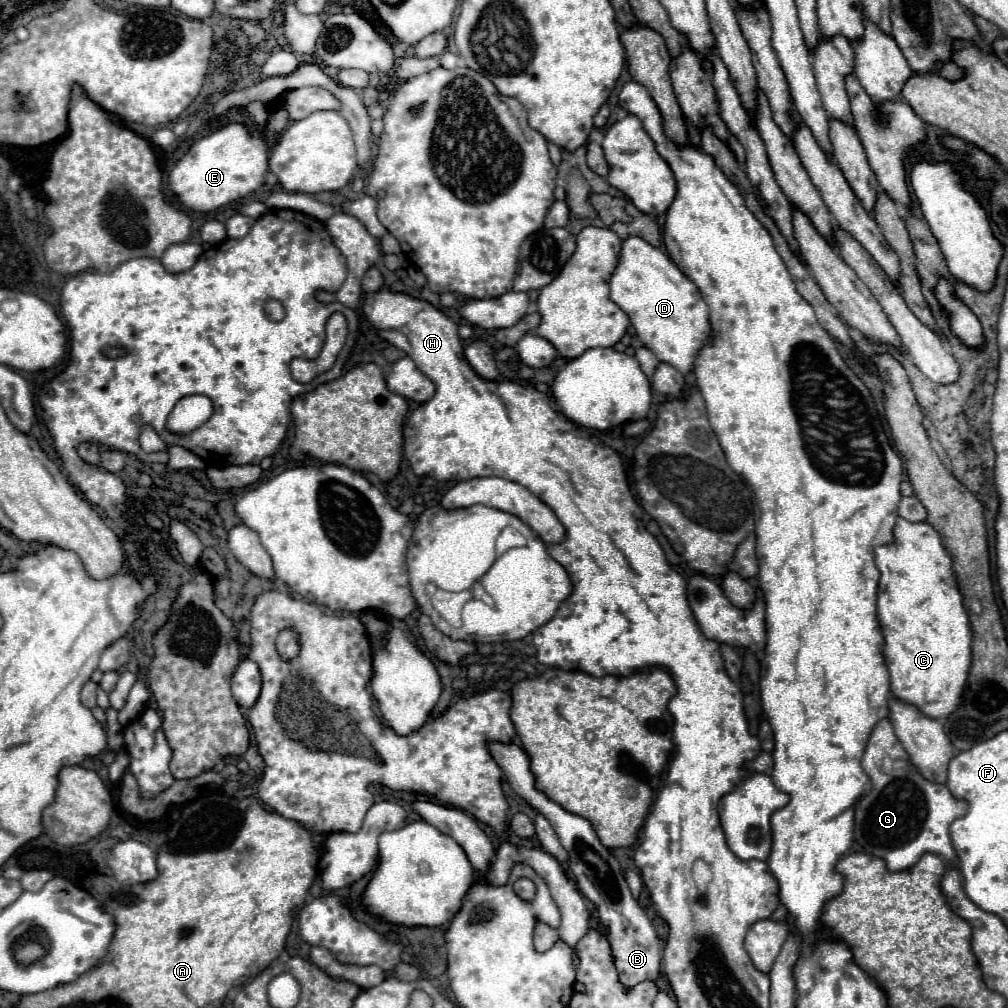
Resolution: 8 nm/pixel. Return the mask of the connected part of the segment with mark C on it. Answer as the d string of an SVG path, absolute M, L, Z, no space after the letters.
M904 518L896 520L894 542L874 548L874 558L880 570L876 614L884 636L882 654L890 672L890 692L896 700L916 706L928 718L948 718L958 710L972 666L972 628L952 572L952 558L946 554L938 532L930 524L912 524Z

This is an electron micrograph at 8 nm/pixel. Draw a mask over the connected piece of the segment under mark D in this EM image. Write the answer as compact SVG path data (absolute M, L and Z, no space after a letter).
M640 236L622 240L618 264L610 278L610 298L630 316L640 342L678 372L692 370L694 356L706 342L710 332L708 308L696 284L660 248L648 244Z

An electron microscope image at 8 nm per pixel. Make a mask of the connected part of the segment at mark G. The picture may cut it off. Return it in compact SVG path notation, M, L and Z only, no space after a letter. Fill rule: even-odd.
M884 718L876 724L860 764L872 780L872 790L856 804L856 842L862 850L882 858L890 872L912 868L926 852L938 854L946 862L954 862L956 854L950 840L950 824L958 816L964 816L966 802L954 800L944 784L928 782L914 768L910 770L910 758L896 738L890 720ZM884 756L894 760L894 770L890 774L882 772Z

